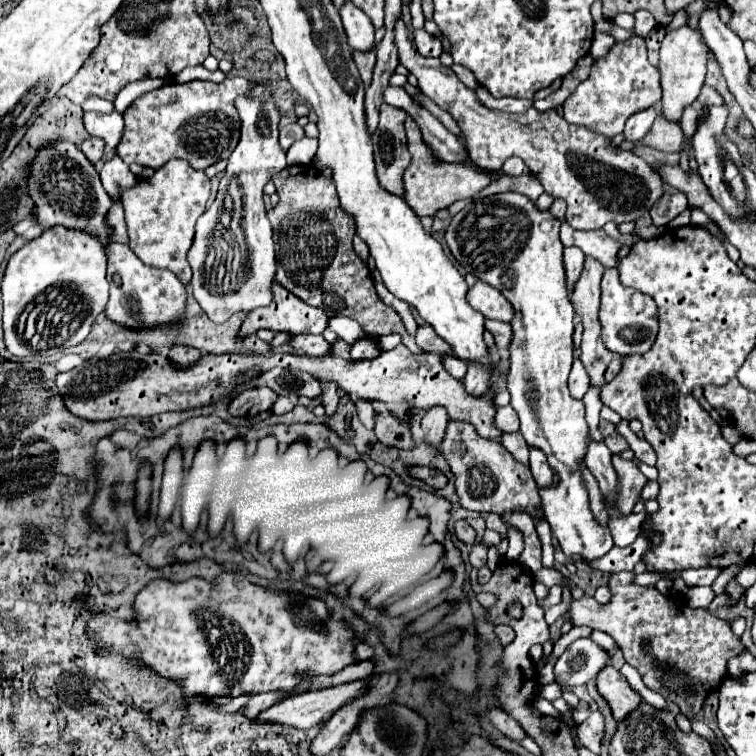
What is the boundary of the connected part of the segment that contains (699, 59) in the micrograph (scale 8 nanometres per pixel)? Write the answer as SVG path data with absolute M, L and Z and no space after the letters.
M683 26L679 30L667 32L659 50L659 72L661 72L661 90L663 90L659 108L661 116L667 122L679 124L683 110L697 100L705 80L707 60L709 60L709 48L697 30L689 30L689 26Z

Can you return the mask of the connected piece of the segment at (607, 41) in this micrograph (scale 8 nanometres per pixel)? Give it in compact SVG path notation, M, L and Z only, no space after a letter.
M595 34L593 38L593 46L591 46L591 56L597 60L601 56L605 56L613 46L613 36L609 34Z

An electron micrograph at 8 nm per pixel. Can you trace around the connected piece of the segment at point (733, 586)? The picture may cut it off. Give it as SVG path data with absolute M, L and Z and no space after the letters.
M731 580L731 582L725 586L725 594L731 596L731 606L735 606L735 604L741 600L741 596L745 594L745 590L743 590L743 586L739 586L735 580Z

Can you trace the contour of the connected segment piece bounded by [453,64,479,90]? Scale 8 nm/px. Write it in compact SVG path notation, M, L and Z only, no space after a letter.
M455 64L453 70L455 70L455 74L461 78L461 82L463 82L465 86L469 86L469 88L473 88L473 90L479 86L475 74L473 74L469 68L463 68L463 66L457 66L457 64Z

